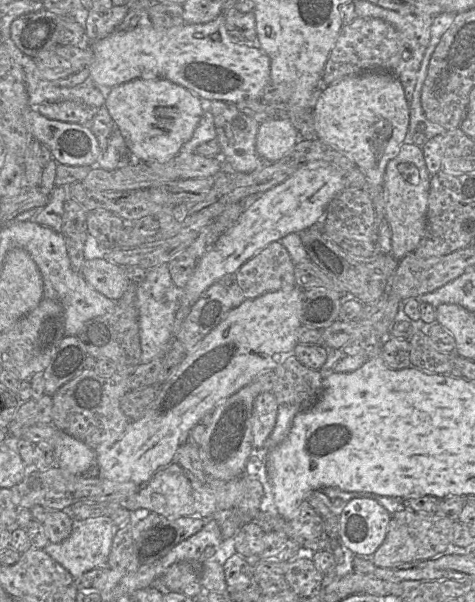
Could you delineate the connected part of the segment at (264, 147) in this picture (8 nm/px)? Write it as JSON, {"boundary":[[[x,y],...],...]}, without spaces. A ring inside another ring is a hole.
{"boundary":[[[271,118],[259,125],[256,151],[265,163],[275,163],[285,157],[299,139],[300,135],[291,122]]]}

